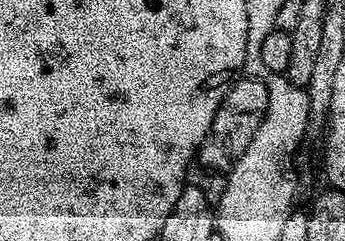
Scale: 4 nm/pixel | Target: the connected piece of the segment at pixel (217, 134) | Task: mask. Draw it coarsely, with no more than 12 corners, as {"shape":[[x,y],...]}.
{"shape":[[237,78],[200,142],[201,168],[231,171],[268,104],[259,78]]}

